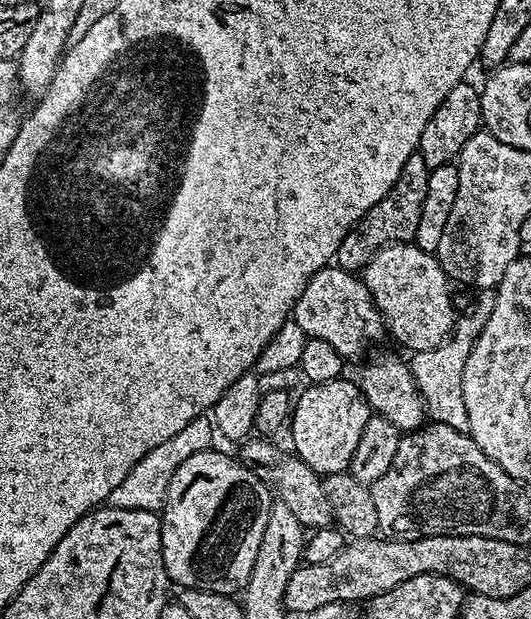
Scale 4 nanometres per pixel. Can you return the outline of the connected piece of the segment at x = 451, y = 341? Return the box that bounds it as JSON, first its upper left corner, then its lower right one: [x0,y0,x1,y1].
[409,289,495,433]

